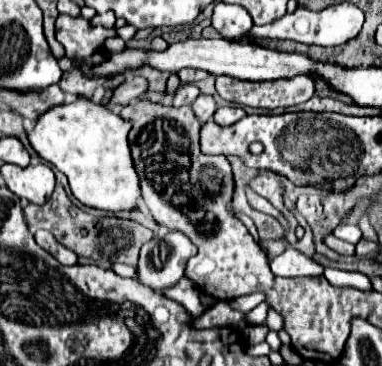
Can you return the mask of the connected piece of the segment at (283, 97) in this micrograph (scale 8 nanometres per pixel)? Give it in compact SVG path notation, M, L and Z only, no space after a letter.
M307 74L265 82L249 82L231 76L217 76L215 84L223 100L239 106L253 106L267 110L301 104L309 100L315 92L313 80Z

